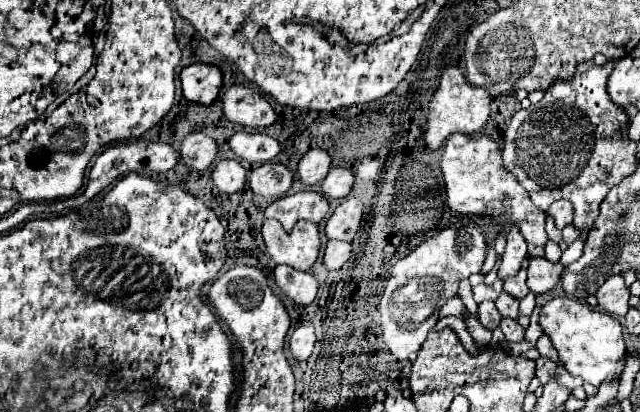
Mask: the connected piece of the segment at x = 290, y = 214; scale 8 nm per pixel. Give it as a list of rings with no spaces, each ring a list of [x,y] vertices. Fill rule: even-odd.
[[[296,192],[274,200],[266,210],[266,218],[276,218],[286,230],[290,230],[298,220],[320,222],[328,216],[330,204],[320,192]]]

